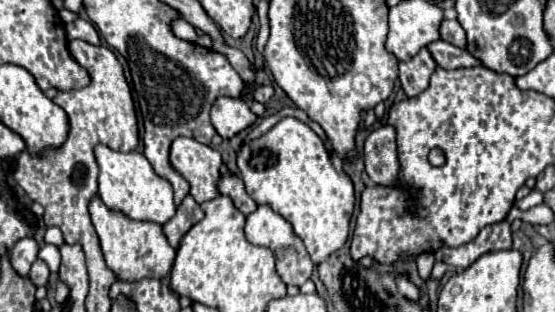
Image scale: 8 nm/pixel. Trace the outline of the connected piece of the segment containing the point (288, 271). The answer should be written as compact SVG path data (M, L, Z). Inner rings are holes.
M258 205L258 209L248 215L248 217L246 217L244 233L246 233L246 239L248 239L250 243L272 249L272 253L274 253L274 257L276 257L276 271L278 271L280 279L282 279L286 285L296 285L296 287L300 287L302 283L306 283L306 281L310 279L312 269L314 269L314 263L312 263L310 255L306 253L304 243L292 233L290 223L286 223L286 219L282 219L280 215L274 215L274 211L270 211L270 207Z

